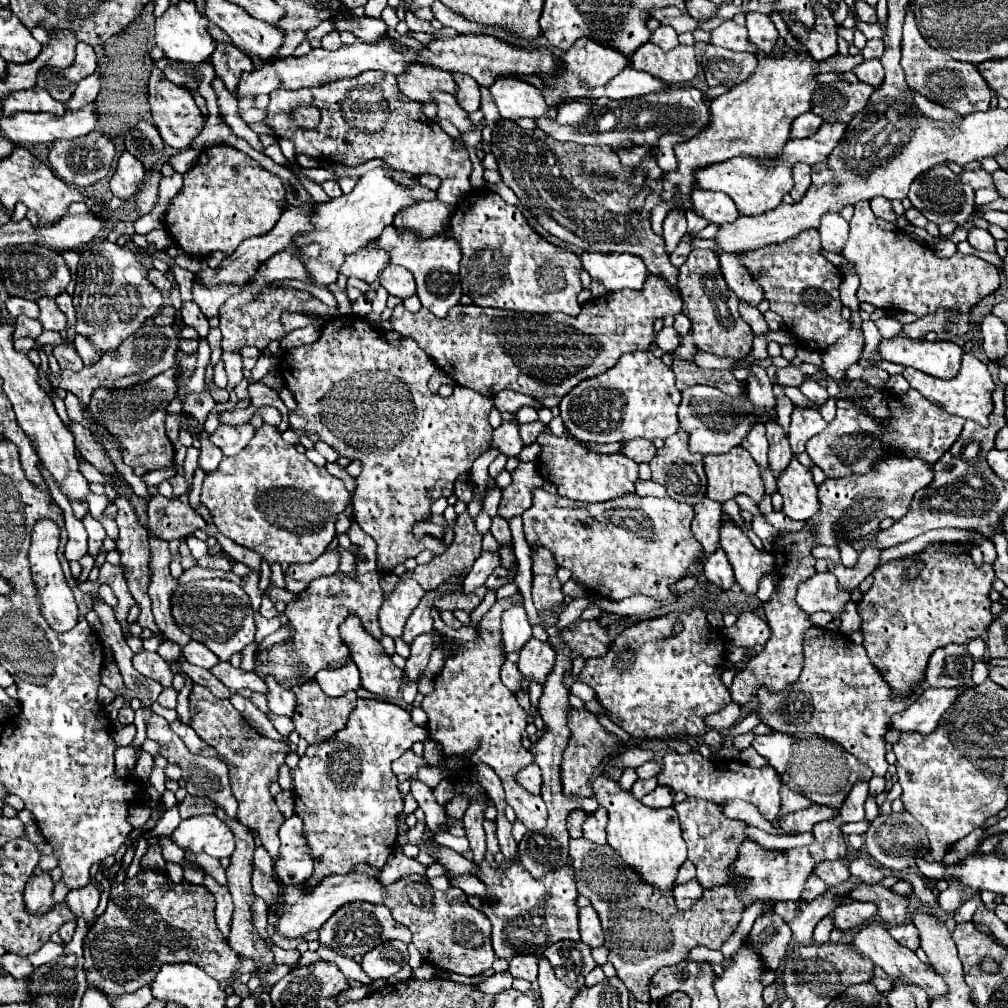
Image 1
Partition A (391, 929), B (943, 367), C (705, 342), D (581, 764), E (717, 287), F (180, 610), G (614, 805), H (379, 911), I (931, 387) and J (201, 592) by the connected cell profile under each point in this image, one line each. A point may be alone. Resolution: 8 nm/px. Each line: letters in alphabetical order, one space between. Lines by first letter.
A H
B
C E
D
F J
G
I

